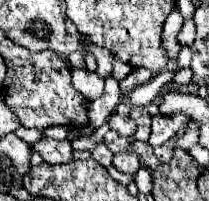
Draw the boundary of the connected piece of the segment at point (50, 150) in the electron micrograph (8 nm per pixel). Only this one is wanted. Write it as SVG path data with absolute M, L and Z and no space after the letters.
M47 137L39 139L37 143L33 143L31 151L39 153L45 163L53 163L53 165L69 163L71 161L71 153L73 153L73 149L71 149L67 139L65 141L53 141L53 139L47 139Z

